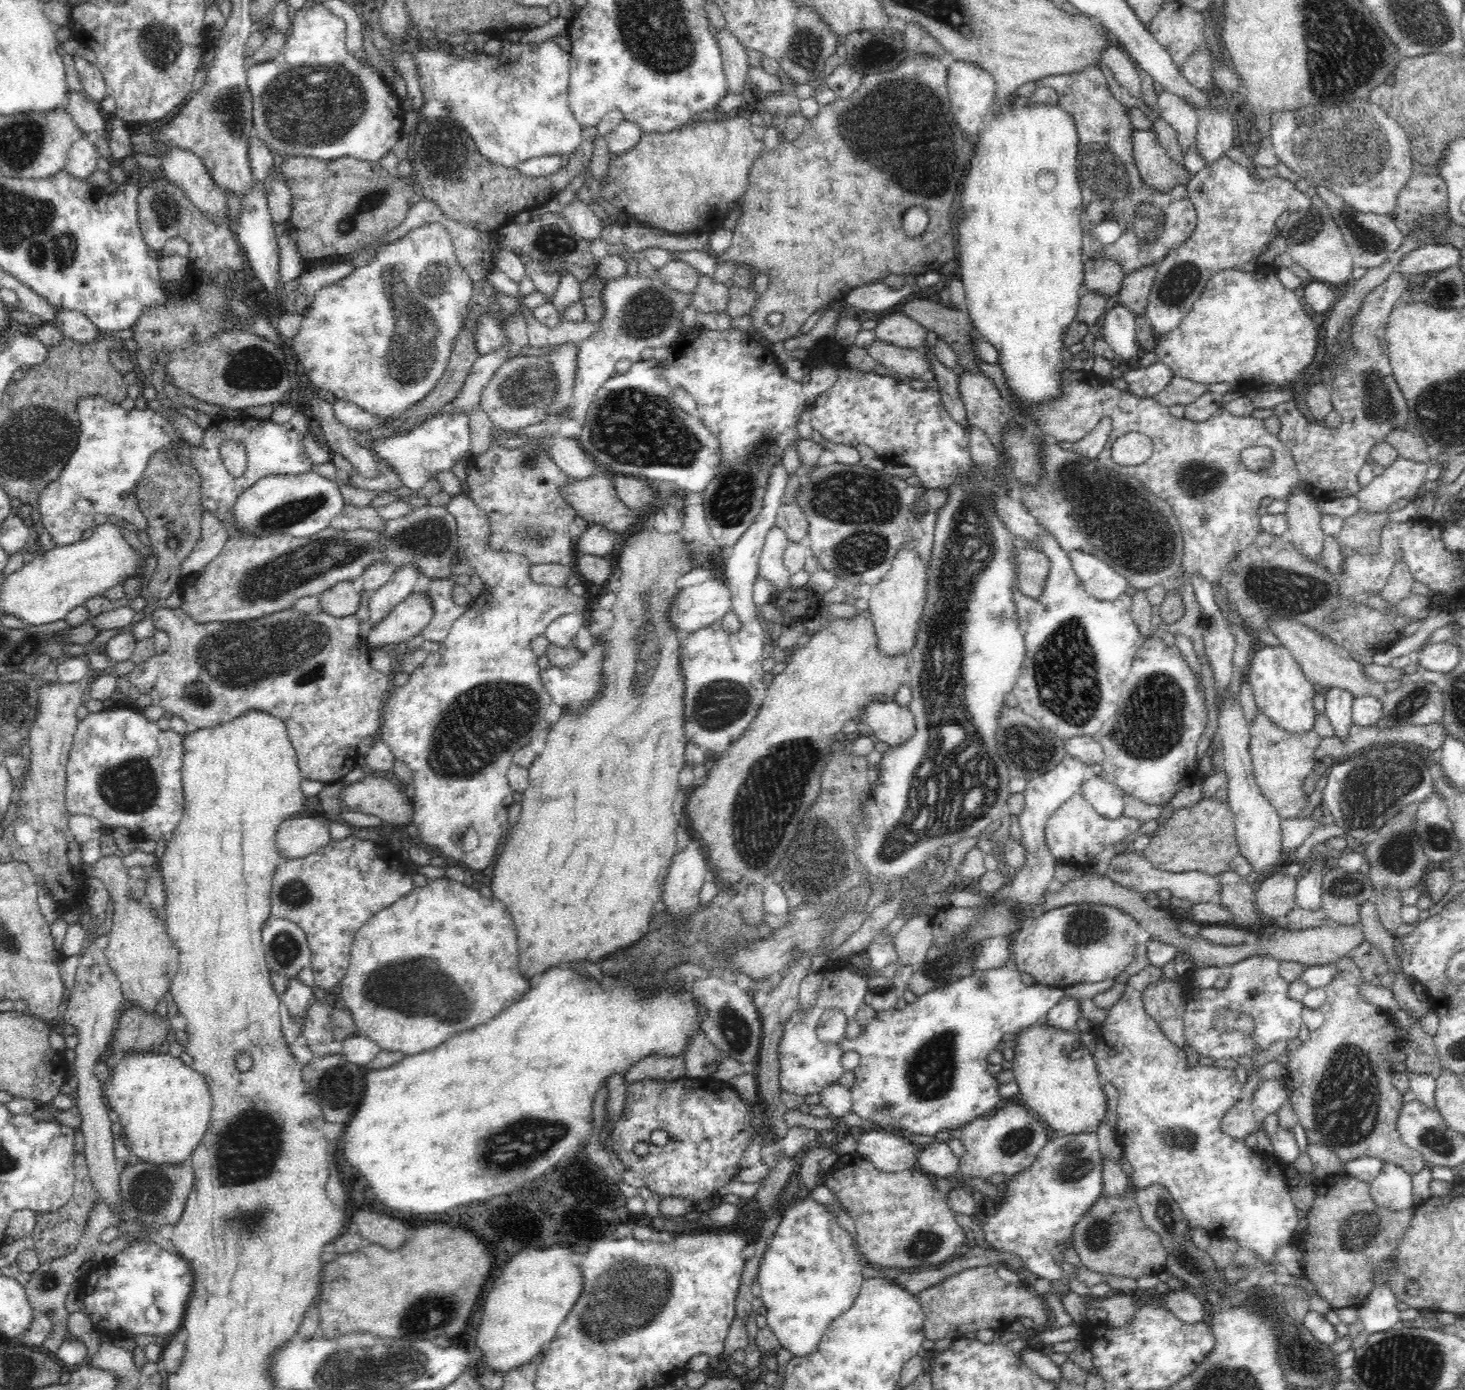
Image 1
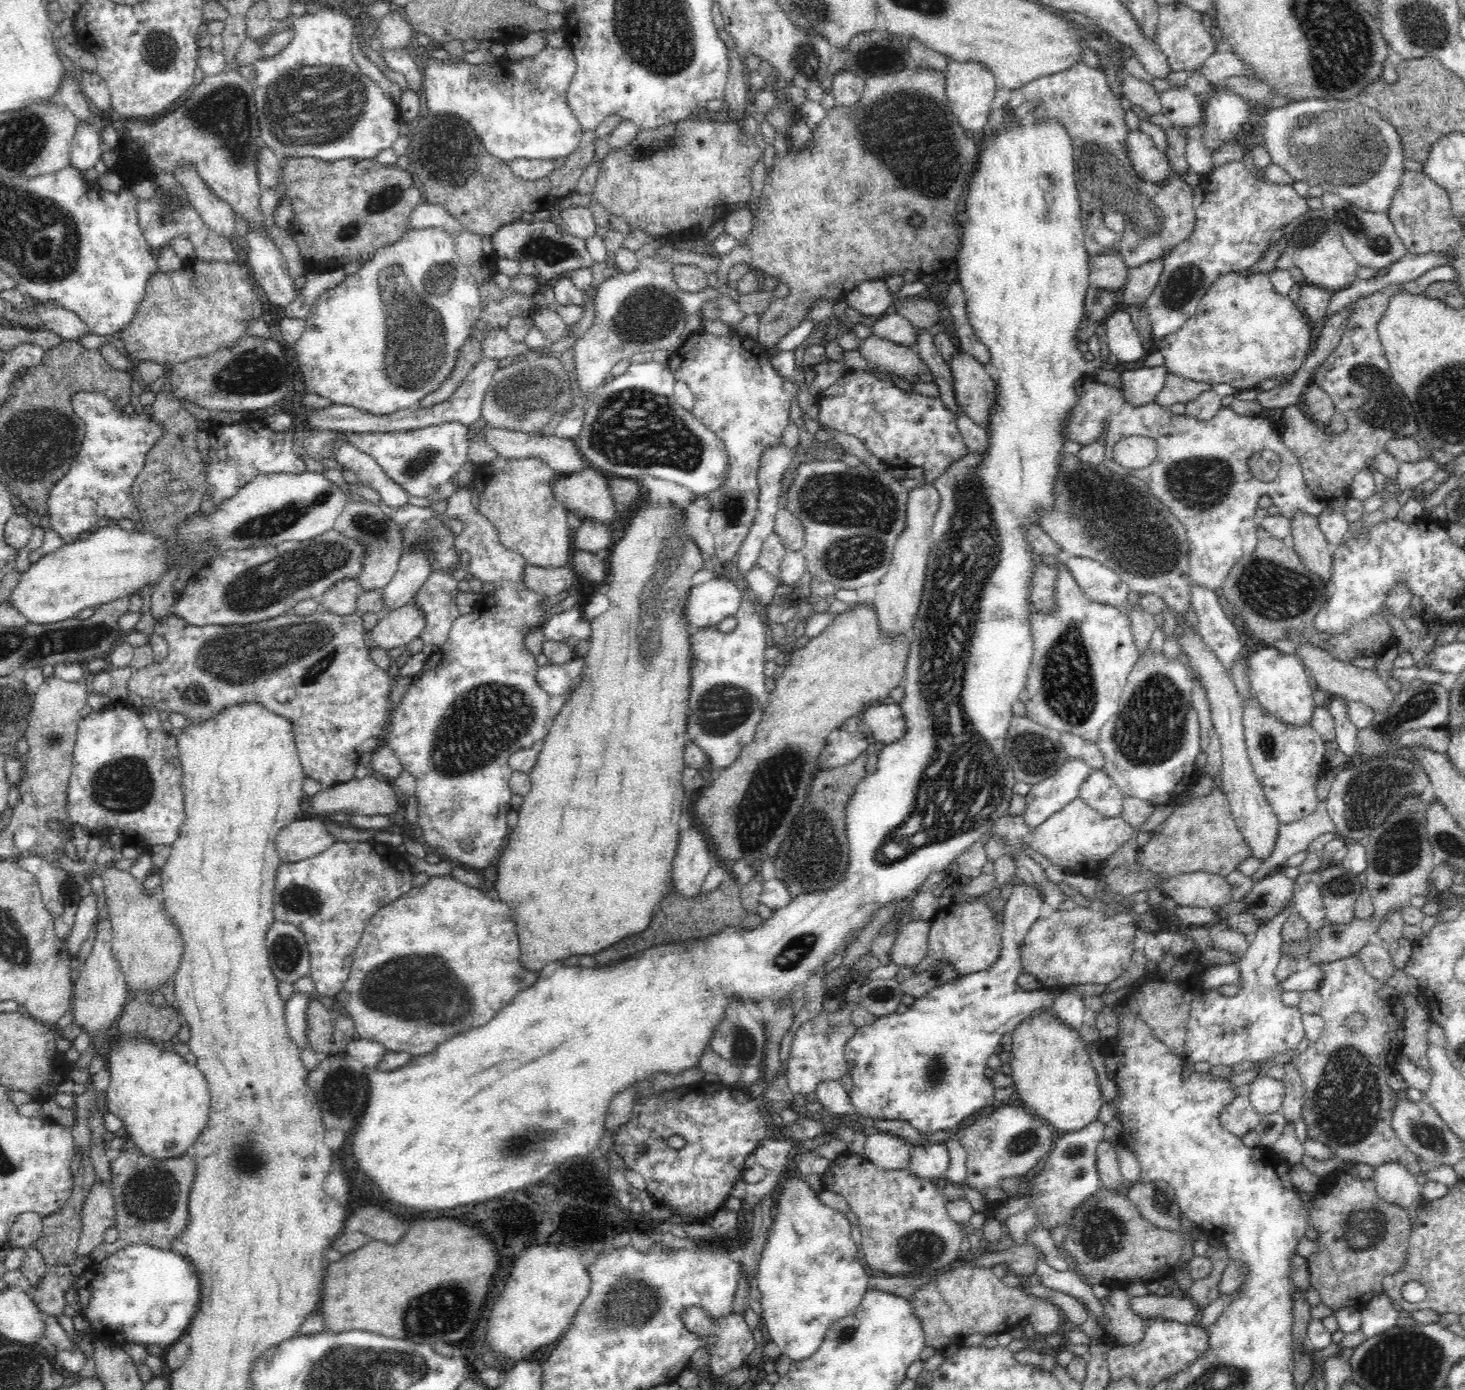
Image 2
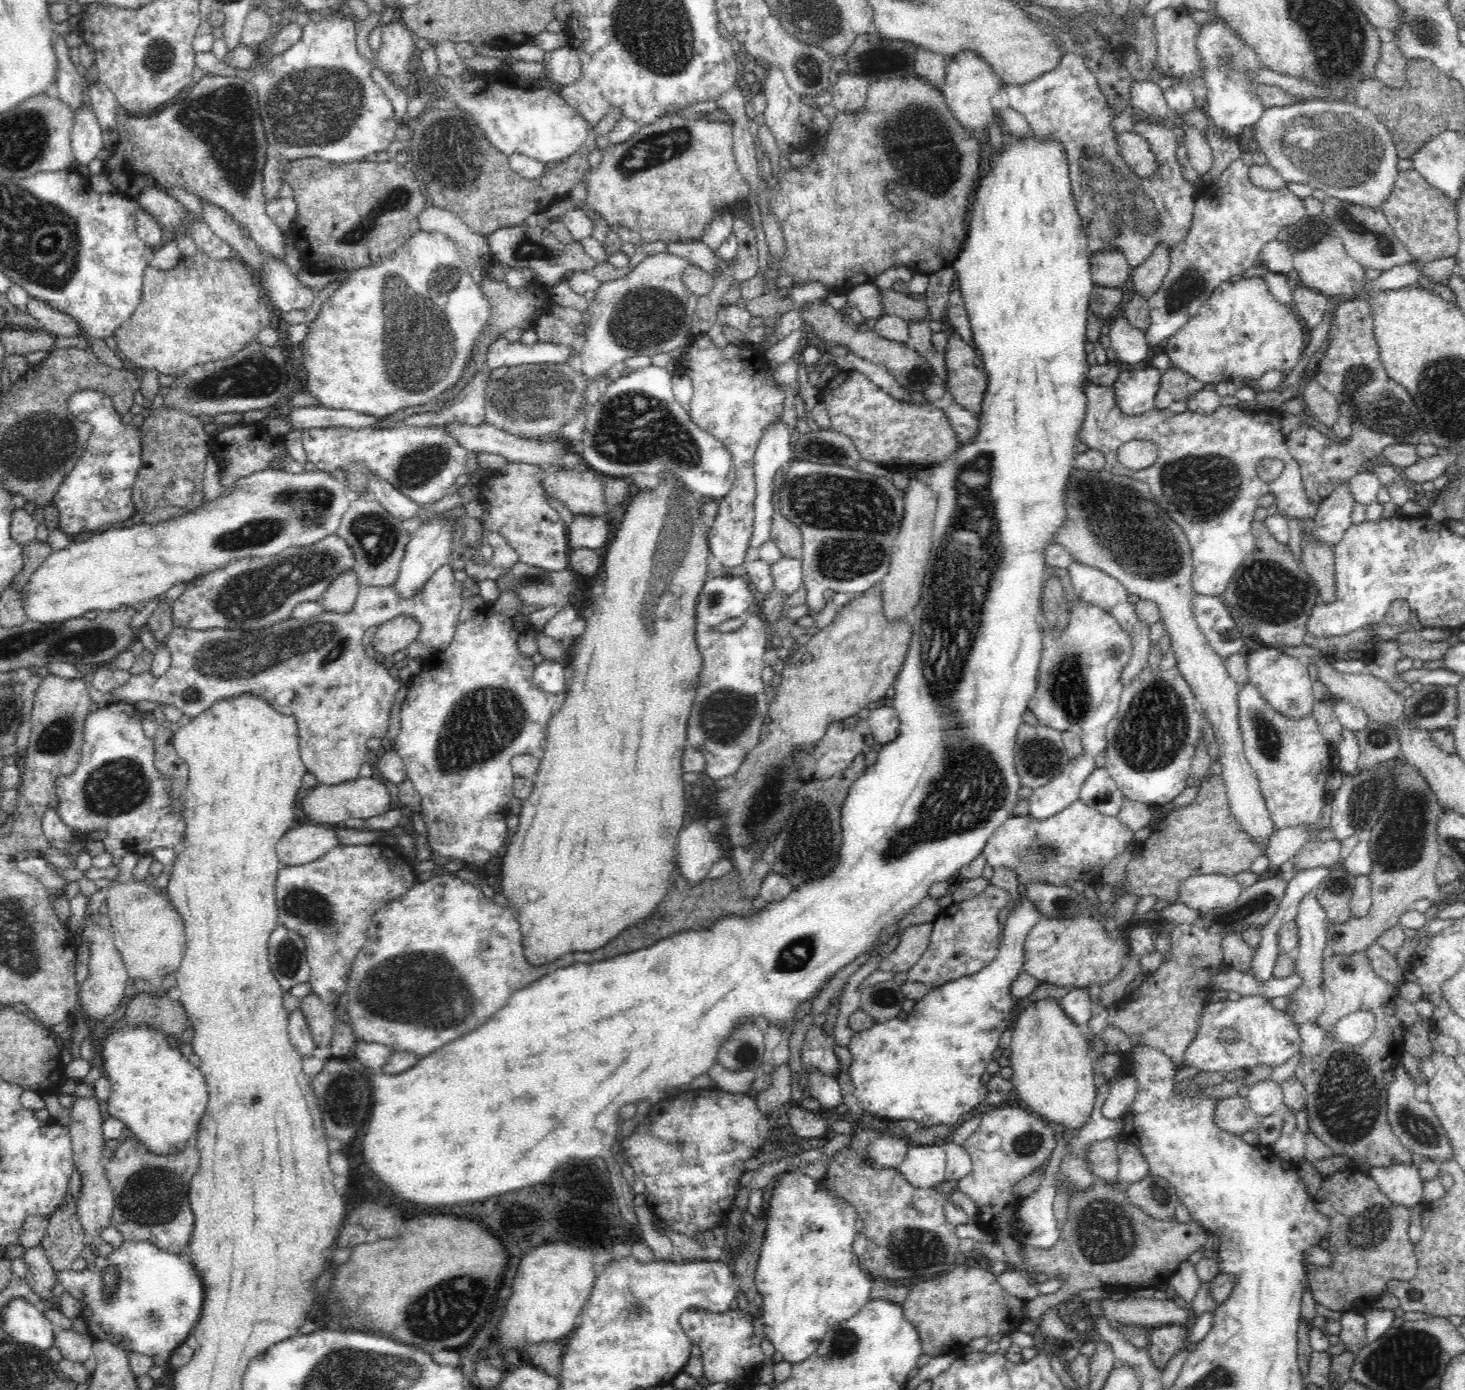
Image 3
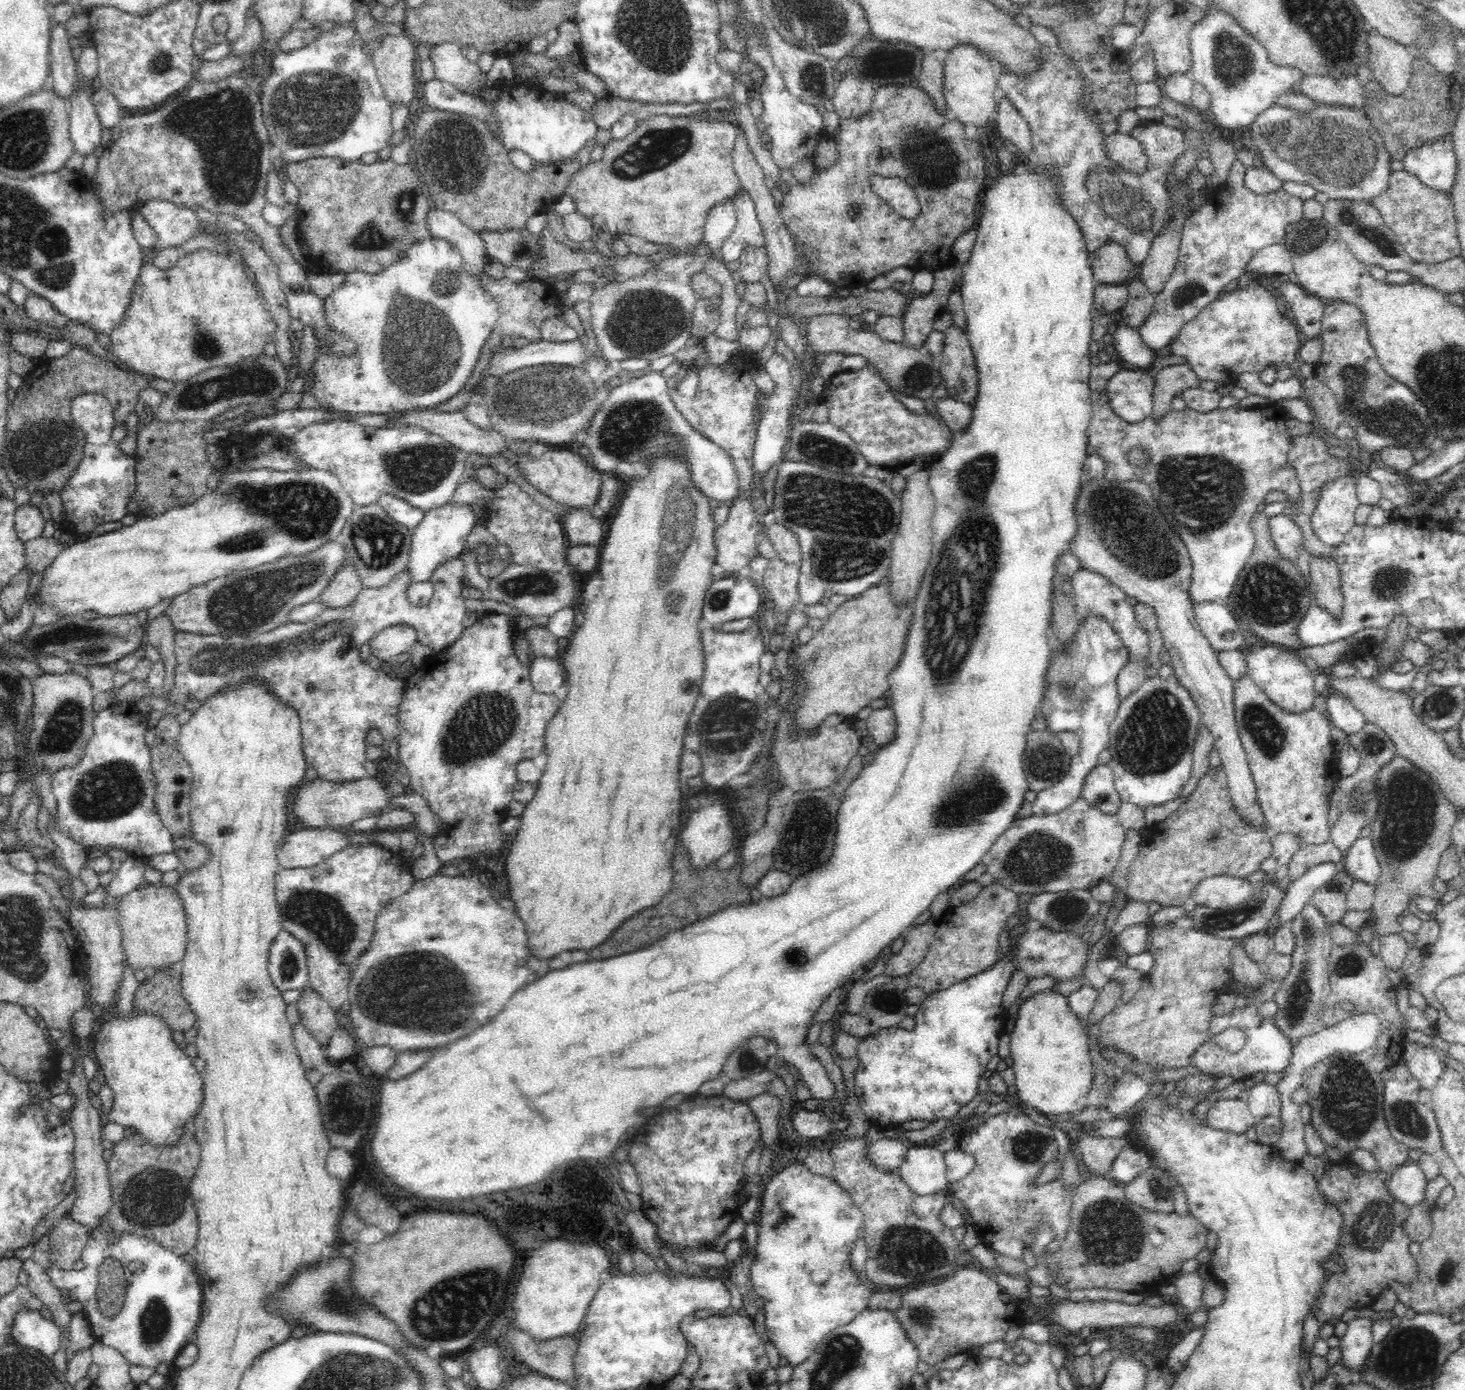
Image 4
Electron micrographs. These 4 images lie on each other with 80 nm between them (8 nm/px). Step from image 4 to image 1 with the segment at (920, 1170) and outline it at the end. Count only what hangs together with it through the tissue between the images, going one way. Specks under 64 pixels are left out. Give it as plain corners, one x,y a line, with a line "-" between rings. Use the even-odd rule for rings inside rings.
932,1142
924,1144
922,1152
918,1154
916,1166
927,1175
946,1178
953,1176
959,1169
959,1158
950,1150
948,1143

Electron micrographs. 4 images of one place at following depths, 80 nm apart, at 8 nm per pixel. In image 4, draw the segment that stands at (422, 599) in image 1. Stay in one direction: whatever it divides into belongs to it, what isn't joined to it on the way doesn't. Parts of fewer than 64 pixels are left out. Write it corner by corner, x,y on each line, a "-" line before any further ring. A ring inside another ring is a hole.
405,623
388,626
371,638
370,648
372,656
376,656
381,662
397,660
398,654
408,652
417,641
417,632
413,626

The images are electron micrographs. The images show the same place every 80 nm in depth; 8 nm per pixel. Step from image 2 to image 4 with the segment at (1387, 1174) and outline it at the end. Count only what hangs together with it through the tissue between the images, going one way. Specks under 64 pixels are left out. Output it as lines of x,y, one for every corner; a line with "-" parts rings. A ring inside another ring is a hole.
1408,1159
1391,1173
1391,1179
1386,1183
1389,1194
1398,1202
1414,1207
1425,1200
1426,1179
1417,1161

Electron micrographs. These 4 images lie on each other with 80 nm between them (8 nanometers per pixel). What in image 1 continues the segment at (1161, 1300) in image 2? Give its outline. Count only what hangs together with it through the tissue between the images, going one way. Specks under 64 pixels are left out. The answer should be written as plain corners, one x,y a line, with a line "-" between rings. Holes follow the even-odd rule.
1170,1291
1164,1294
1168,1309
1173,1311
1182,1322
1196,1323
1206,1316
1204,1298
1188,1291

